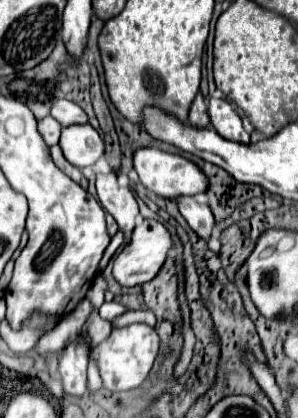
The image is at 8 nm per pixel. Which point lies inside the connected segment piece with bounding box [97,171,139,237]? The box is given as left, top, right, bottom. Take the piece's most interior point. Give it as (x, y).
(119, 201)

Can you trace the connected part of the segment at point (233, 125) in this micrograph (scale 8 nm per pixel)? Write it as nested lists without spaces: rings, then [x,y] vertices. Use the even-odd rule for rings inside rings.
[[[211,99],[209,101],[209,119],[215,131],[231,141],[249,143],[249,133],[241,125],[241,117],[233,111],[231,103],[225,99]]]

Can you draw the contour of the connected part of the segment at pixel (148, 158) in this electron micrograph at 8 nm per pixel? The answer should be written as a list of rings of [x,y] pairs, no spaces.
[[[139,149],[135,151],[135,157],[133,157],[133,165],[135,165],[135,171],[139,175],[139,181],[155,195],[159,197],[165,197],[165,199],[177,199],[177,197],[193,197],[193,195],[199,195],[199,193],[205,193],[207,191],[207,175],[203,175],[203,171],[199,171],[199,167],[181,157],[181,155],[173,155],[173,153],[165,153],[165,151],[159,151],[159,149]]]

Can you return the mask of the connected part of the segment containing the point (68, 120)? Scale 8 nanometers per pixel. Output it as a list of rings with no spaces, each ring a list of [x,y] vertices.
[[[59,99],[59,103],[55,103],[55,107],[51,107],[51,115],[61,123],[61,125],[85,125],[89,123],[87,121],[87,113],[71,103],[71,101],[65,101],[65,99]]]

